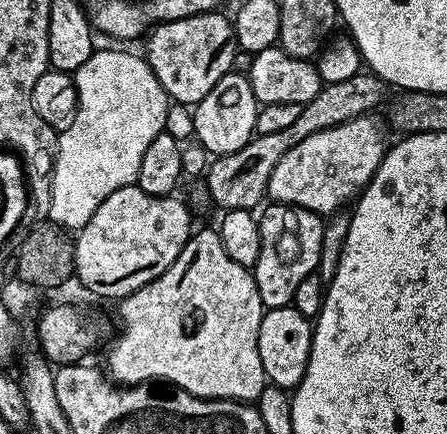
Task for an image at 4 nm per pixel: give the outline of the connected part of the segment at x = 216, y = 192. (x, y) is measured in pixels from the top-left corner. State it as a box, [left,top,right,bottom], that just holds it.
[208,73,390,211]

